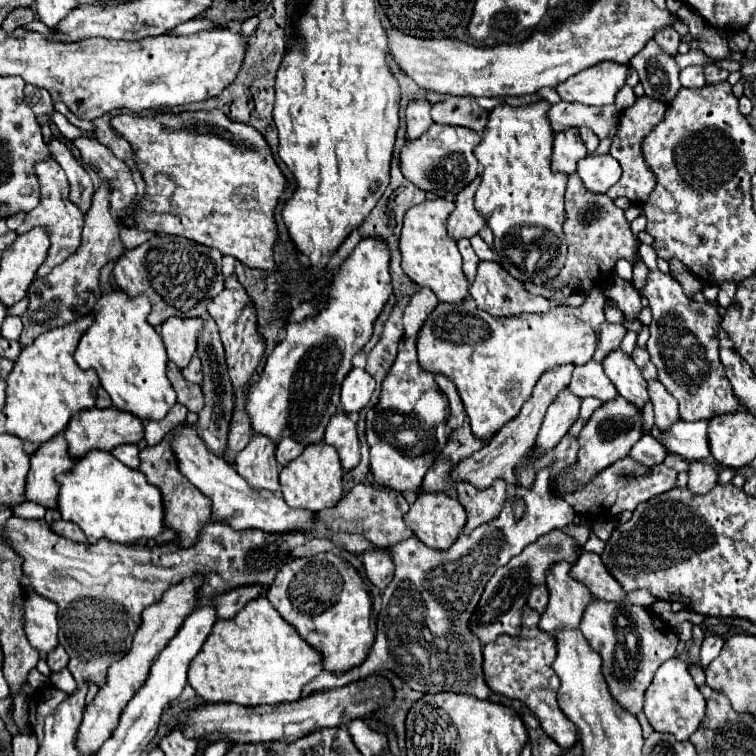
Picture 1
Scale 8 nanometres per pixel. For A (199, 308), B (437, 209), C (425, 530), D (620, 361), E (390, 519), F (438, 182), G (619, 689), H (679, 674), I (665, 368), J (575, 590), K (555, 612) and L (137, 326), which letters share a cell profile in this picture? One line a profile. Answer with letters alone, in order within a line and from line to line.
A
B
C
D
E
F
G
H
I
J K
L

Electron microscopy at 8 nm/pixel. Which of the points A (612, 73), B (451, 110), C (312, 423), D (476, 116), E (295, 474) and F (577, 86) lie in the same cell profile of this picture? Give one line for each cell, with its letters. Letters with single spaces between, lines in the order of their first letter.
A F
B D
C
E

